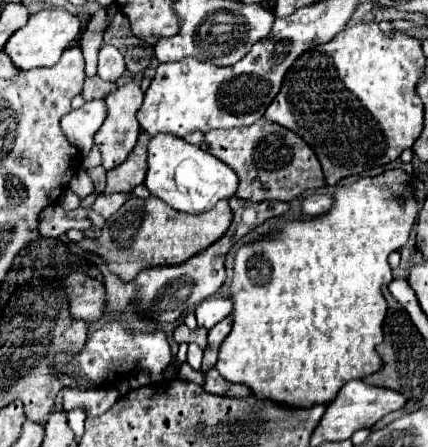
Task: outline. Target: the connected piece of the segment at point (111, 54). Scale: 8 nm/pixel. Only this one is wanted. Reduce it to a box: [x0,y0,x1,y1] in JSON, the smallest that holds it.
[97,44,125,82]

